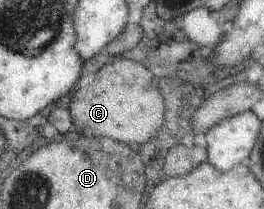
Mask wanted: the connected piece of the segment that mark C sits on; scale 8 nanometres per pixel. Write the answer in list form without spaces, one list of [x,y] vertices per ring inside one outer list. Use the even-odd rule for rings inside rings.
[[[118,57],[95,71],[93,80],[83,89],[70,94],[67,108],[55,108],[47,114],[47,121],[58,134],[73,127],[83,136],[103,136],[128,146],[148,143],[163,123],[163,99],[152,73],[139,61]],[[73,119],[73,121],[71,121]]]

